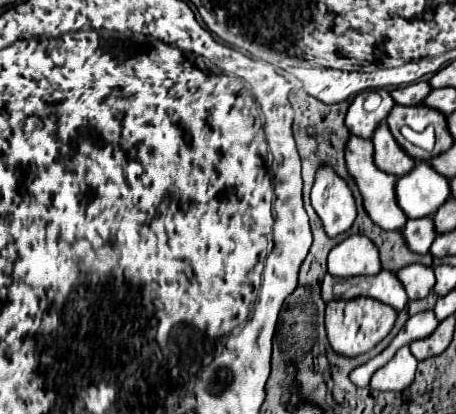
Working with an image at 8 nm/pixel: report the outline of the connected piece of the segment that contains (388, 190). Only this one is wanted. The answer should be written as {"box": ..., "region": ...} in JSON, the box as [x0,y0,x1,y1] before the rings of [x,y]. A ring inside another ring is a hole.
{"box":[344,135,408,231],"region":[[[350,135],[348,143],[346,143],[346,151],[344,151],[344,159],[346,159],[346,169],[350,173],[350,177],[354,179],[362,201],[364,201],[364,209],[368,213],[368,217],[372,219],[374,225],[378,225],[384,231],[396,231],[396,229],[404,229],[408,217],[404,217],[404,211],[398,207],[396,203],[396,193],[394,193],[394,185],[396,185],[396,177],[382,173],[380,169],[376,169],[374,165],[374,149],[372,149],[372,141],[370,139],[362,139],[362,137],[354,137]]]}

